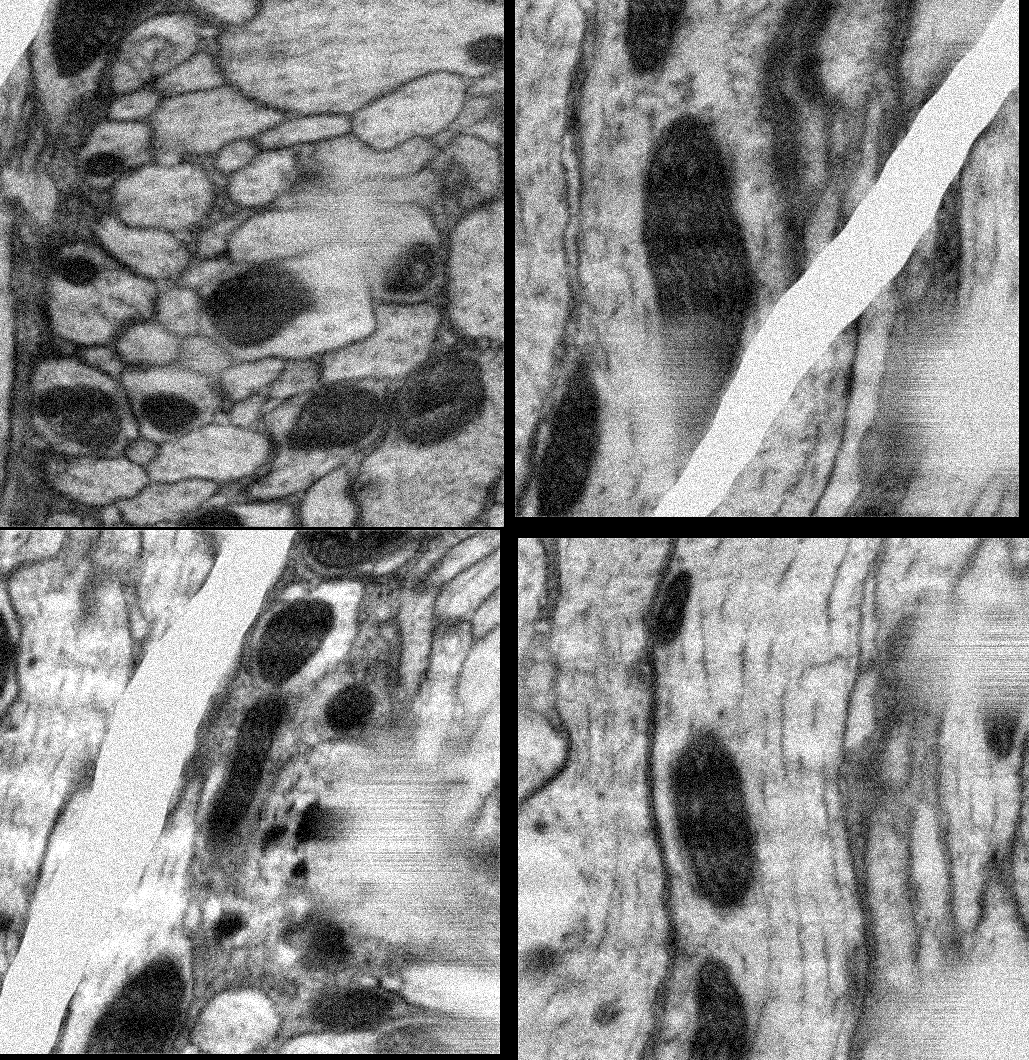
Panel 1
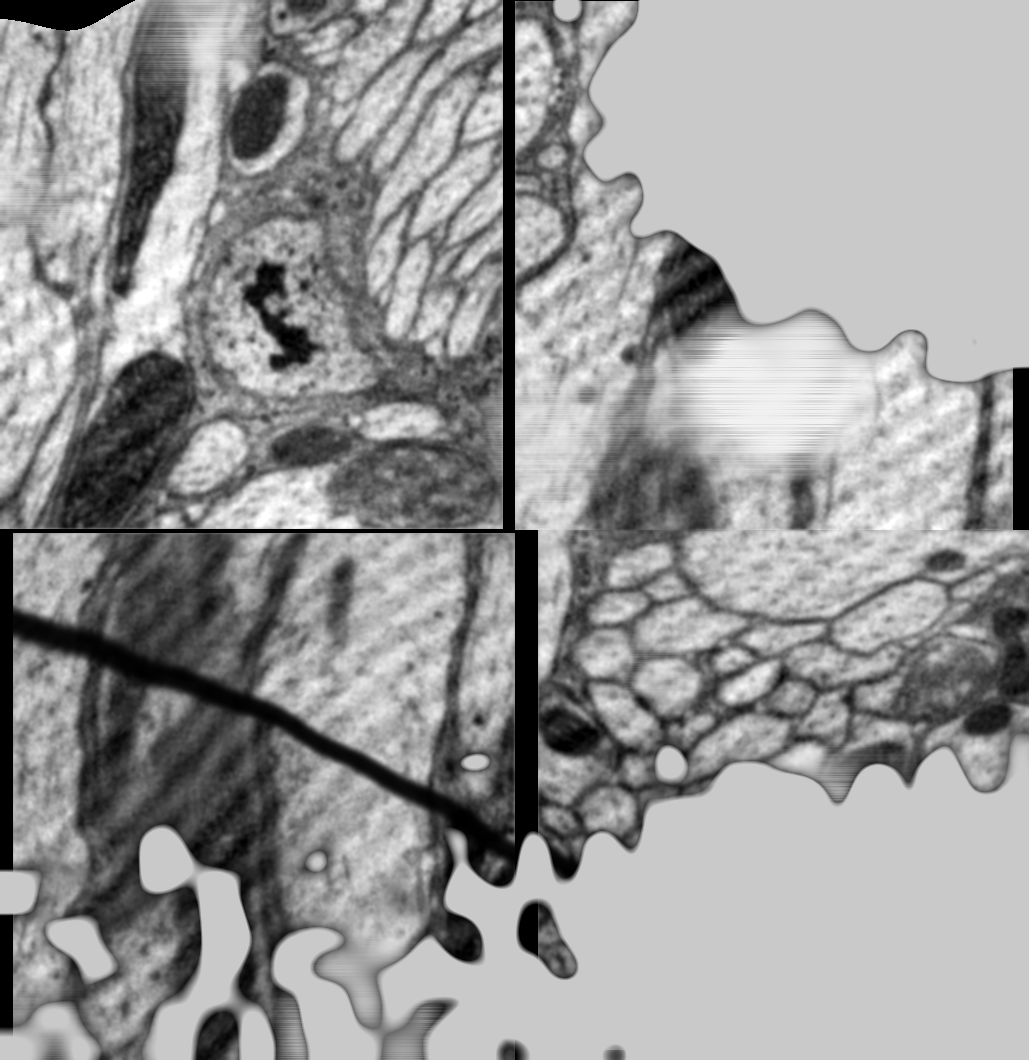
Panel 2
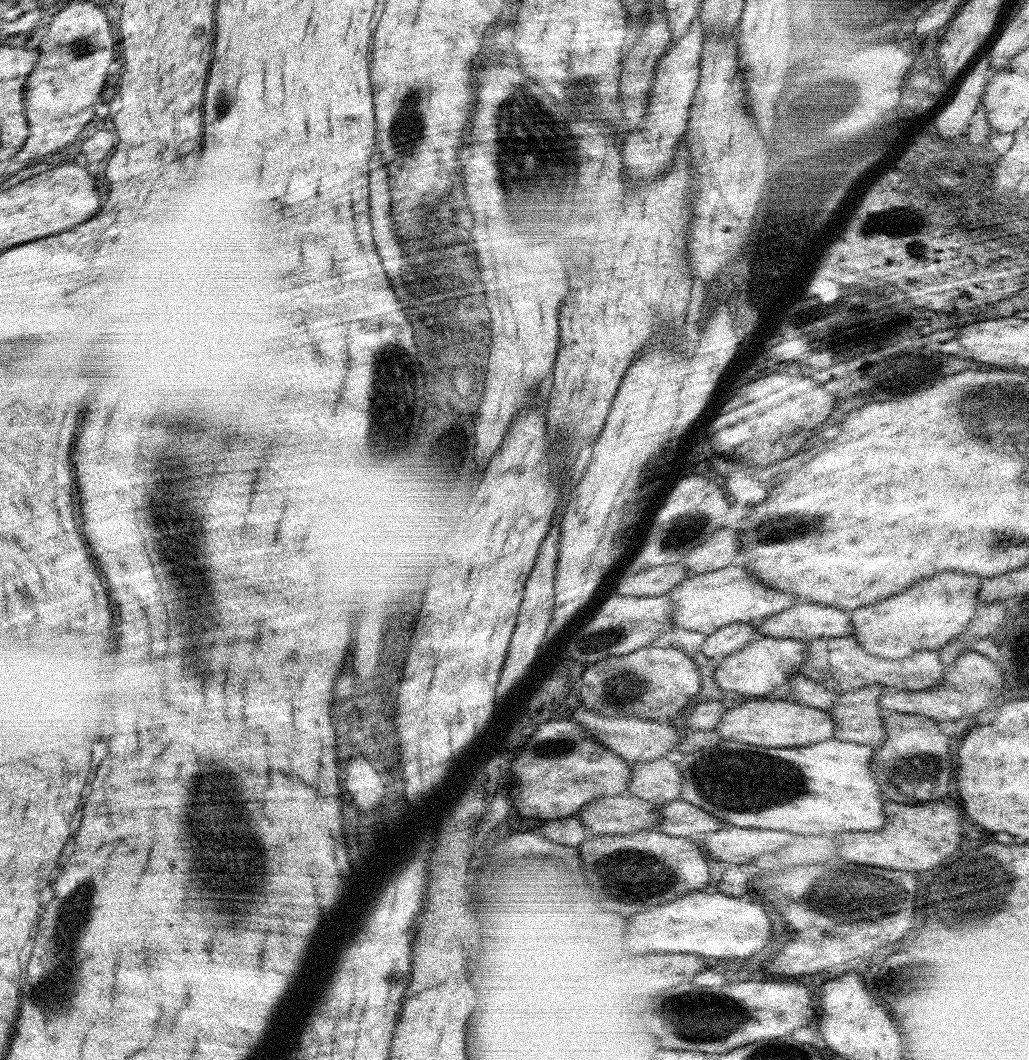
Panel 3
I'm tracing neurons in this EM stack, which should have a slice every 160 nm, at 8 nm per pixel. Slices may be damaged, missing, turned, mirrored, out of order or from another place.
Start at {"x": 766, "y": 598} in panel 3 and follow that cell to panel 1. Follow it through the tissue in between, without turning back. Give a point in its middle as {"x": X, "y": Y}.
{"x": 202, "y": 122}

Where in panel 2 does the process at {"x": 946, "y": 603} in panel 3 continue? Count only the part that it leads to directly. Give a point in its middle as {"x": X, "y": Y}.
{"x": 900, "y": 612}

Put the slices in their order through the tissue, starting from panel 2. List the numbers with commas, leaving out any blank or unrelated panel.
2, 1, 3

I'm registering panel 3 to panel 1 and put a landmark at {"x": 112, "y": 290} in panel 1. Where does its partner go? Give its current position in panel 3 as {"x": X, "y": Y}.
{"x": 563, "y": 761}

